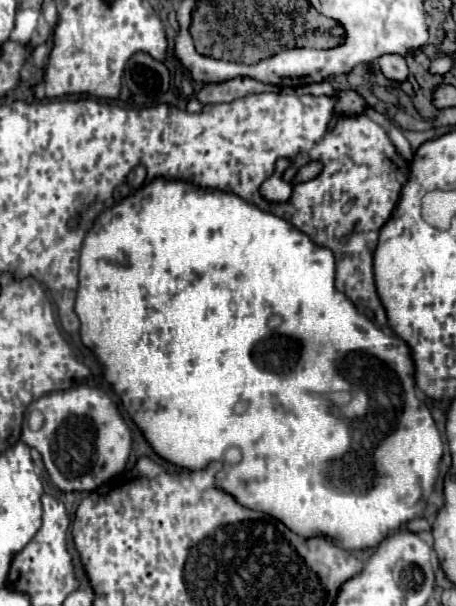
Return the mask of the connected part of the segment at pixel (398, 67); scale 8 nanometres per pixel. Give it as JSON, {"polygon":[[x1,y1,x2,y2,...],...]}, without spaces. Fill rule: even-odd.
{"polygon":[[382,55,382,59,378,59,378,65,380,65,384,77,390,79,390,81,402,83,402,81,408,79,406,61,400,55]]}

